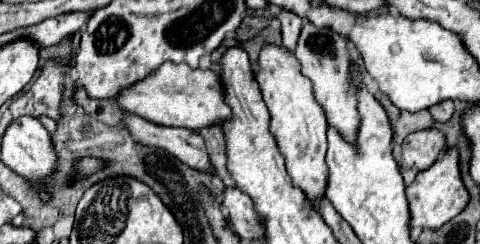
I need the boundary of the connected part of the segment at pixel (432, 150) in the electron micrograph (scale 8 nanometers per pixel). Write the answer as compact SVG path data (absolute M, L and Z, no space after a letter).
M434 128L408 134L402 144L402 164L406 168L426 170L436 162L438 154L444 150L444 142L446 140L442 132Z

